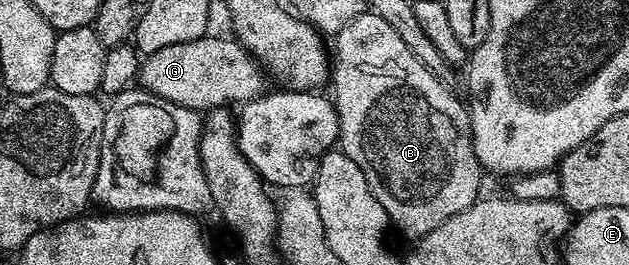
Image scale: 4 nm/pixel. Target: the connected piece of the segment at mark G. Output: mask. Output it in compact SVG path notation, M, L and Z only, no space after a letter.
M208 33L200 39L181 41L181 45L165 45L165 49L157 49L142 60L137 83L142 90L153 93L165 101L173 101L173 105L188 107L200 113L210 113L217 107L230 108L231 103L242 105L251 99L264 94L263 79L265 72L258 59L250 51L240 45L234 37L222 39L219 35Z

